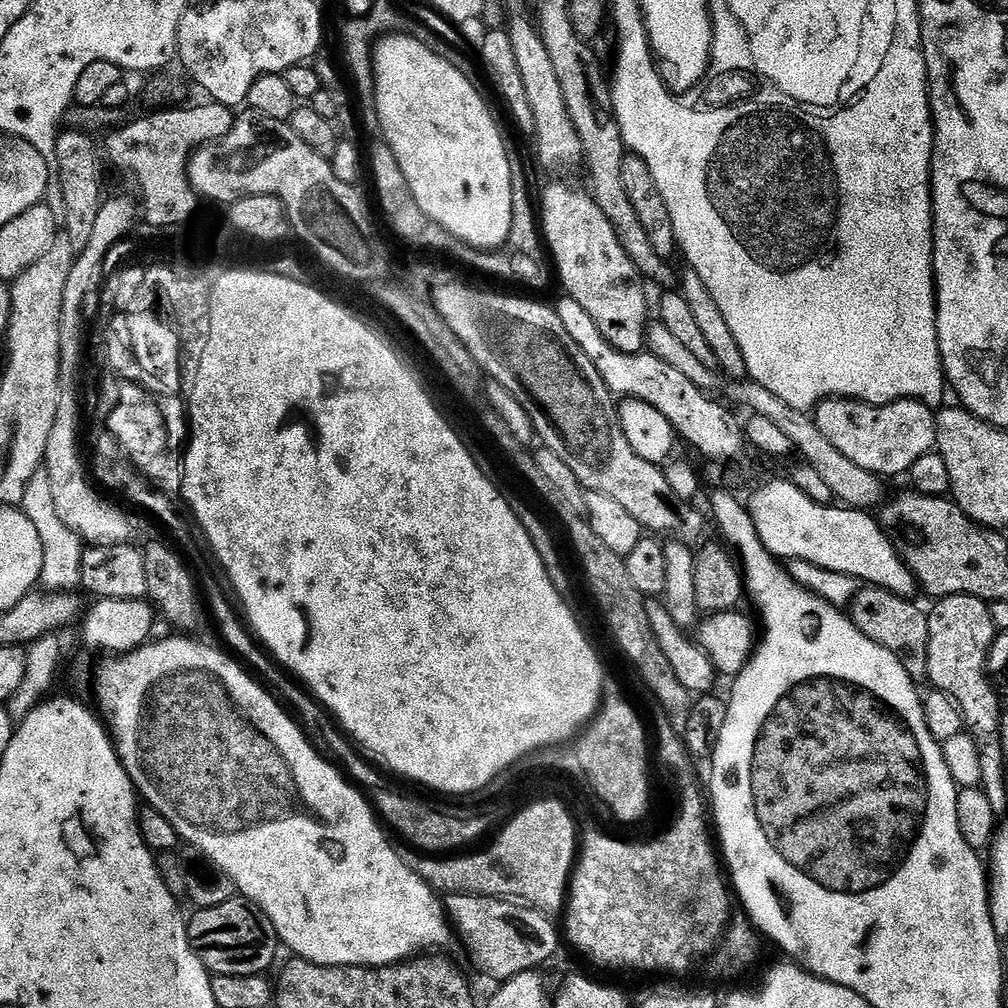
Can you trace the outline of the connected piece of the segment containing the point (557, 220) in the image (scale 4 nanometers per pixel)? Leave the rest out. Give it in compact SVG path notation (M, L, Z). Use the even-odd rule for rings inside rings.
M552 184L544 192L544 208L542 204L542 236L546 241L546 248L552 251L552 256L556 259L556 268L560 271L560 280L564 283L564 292L567 295L574 298L574 302L578 302L578 306L582 306L582 310L586 310L586 314L590 314L590 318L594 318L594 326L598 326L598 330L602 330L602 338L606 338L606 342L610 342L610 346L614 346L614 350L622 350L626 354L634 354L635 356L641 355L645 351L646 345L648 343L648 326L650 323L650 317L648 317L648 292L644 287L646 287L646 281L643 276L641 276L638 269L632 259L630 254L626 252L622 246L622 242L618 238L618 234L610 218L606 218L606 214L598 206L596 197L589 194L587 191L585 193L580 188L575 188L572 184Z

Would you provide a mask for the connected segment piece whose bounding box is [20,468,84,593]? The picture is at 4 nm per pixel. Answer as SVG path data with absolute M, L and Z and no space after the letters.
M41 468L36 471L34 477L27 484L26 494L20 505L21 511L27 514L30 522L38 529L42 539L43 560L40 584L43 589L51 592L72 592L83 583L81 574L81 558L84 553L84 544L80 537L69 530L65 523L58 518L54 508L54 498L50 491L49 474L47 469Z

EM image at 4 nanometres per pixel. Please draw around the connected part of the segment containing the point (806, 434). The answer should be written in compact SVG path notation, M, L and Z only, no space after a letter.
M736 382L731 387L733 402L749 408L752 416L770 418L770 422L774 422L774 426L778 426L778 430L782 430L782 434L790 438L793 449L804 455L801 456L803 463L814 466L814 470L818 470L818 474L830 486L833 497L841 505L849 509L872 510L876 503L879 505L885 499L883 498L885 481L870 470L862 470L858 462L850 462L850 458L846 458L846 454L842 454L838 446L830 446L826 434L818 430L815 419L808 412L799 412L794 406L786 406L782 398L770 394L766 386L755 382Z

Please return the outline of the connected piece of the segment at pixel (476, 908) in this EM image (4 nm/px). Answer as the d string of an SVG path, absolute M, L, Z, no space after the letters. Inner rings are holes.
M448 896L446 911L455 935L464 939L472 960L488 976L493 976L496 982L512 980L523 972L535 972L543 969L547 960L556 956L556 951L562 944L562 936L556 933L552 925L553 917L540 911L539 908L525 906L520 902L513 902L495 896Z

